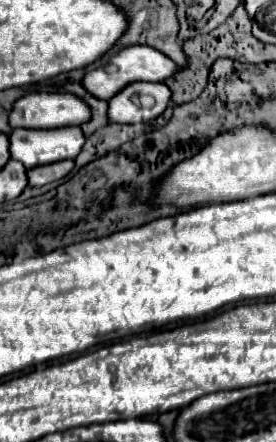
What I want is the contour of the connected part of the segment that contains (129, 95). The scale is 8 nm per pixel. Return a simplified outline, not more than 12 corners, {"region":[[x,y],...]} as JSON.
{"region":[[131,82],[109,100],[107,118],[151,122],[171,100],[163,82]]}

